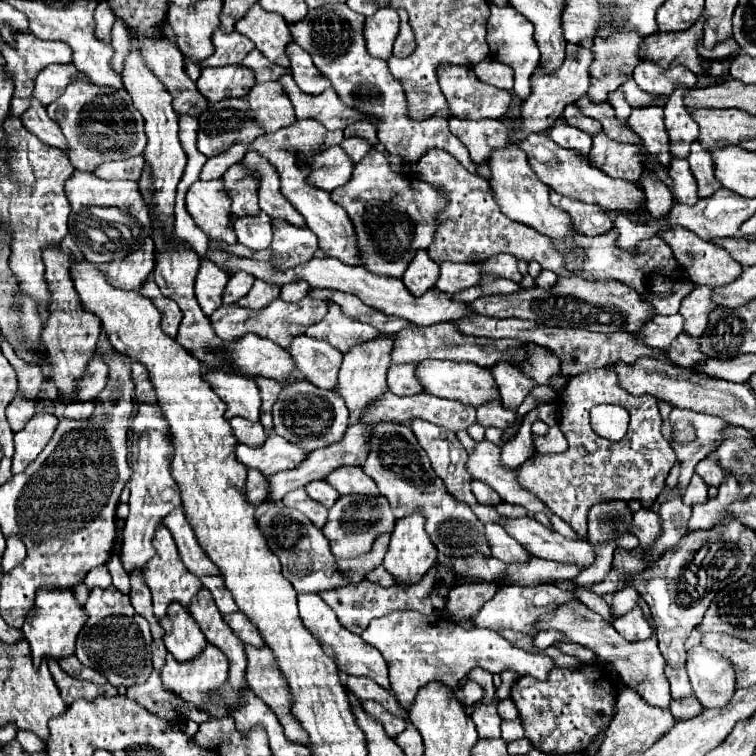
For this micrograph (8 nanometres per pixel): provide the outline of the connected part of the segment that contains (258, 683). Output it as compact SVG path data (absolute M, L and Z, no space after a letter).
M245 645L245 653L247 653L247 669L245 669L245 679L247 679L247 687L255 693L255 697L259 697L279 719L279 723L285 729L287 739L291 739L291 743L303 743L307 747L307 731L303 731L303 727L299 727L295 715L291 715L291 691L287 687L287 679L283 679L283 673L279 671L279 665L275 663L275 655L269 647L257 649L253 645Z

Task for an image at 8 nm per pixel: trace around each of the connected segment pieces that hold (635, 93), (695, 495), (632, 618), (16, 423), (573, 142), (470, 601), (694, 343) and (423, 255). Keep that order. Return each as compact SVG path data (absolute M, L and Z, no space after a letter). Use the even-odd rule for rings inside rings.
M629 79L627 83L623 83L621 89L623 89L625 99L627 99L627 103L629 103L631 107L643 107L643 105L649 105L651 101L657 99L657 97L653 97L653 95L649 95L649 93L643 93L633 79Z
M695 473L695 475L691 477L691 483L689 483L685 495L683 495L683 503L689 505L689 507L693 507L693 505L697 505L697 503L705 503L707 499L709 499L709 497L707 497L707 483Z
M639 607L631 609L625 617L619 617L613 621L615 631L619 631L619 635L623 635L627 641L639 641L639 639L647 639L653 633L653 627L649 625L649 621L643 617L643 611Z
M21 395L7 407L7 421L13 431L21 431L25 423L35 415L35 401L25 401Z
M557 123L551 131L549 137L559 145L559 147L567 147L573 151L579 151L579 155L587 155L591 149L591 135L567 125L567 123Z
M493 583L457 585L453 587L453 591L449 591L445 613L451 617L475 617L475 611L493 597L495 589L497 587Z
M685 333L679 335L679 339L675 339L675 343L671 343L671 347L663 351L667 351L667 357L671 359L671 363L679 367L693 367L695 363L707 359L707 355L699 351L699 339L689 337Z
M417 251L401 279L403 279L405 287L415 297L419 297L425 291L429 291L431 287L435 287L435 283L439 279L439 265L433 259L429 259L427 251Z

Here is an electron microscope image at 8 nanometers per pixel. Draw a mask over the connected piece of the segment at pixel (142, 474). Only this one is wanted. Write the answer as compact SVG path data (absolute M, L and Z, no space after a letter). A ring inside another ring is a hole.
M139 405L137 415L133 419L133 441L131 441L131 469L133 477L129 481L131 497L129 497L129 517L123 529L123 545L121 545L121 563L131 571L143 571L149 559L155 555L151 545L155 527L161 523L165 515L169 515L177 505L181 505L179 487L171 475L171 437L167 431L167 421L159 411L159 405Z

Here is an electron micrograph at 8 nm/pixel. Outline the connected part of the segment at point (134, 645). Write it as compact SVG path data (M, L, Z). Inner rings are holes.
M93 587L85 603L89 619L77 637L77 659L109 679L113 687L131 687L145 683L153 671L149 623L135 613L127 595L115 587Z

